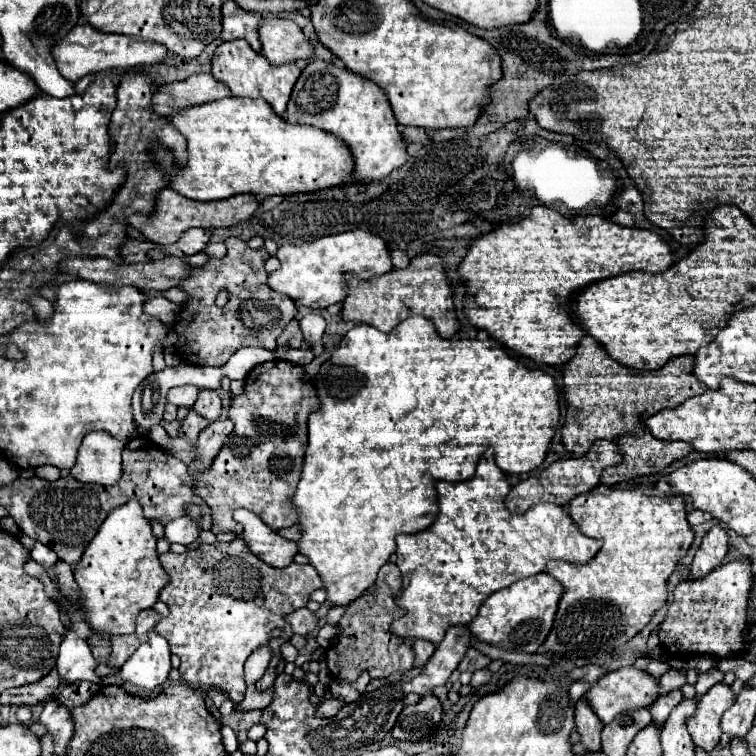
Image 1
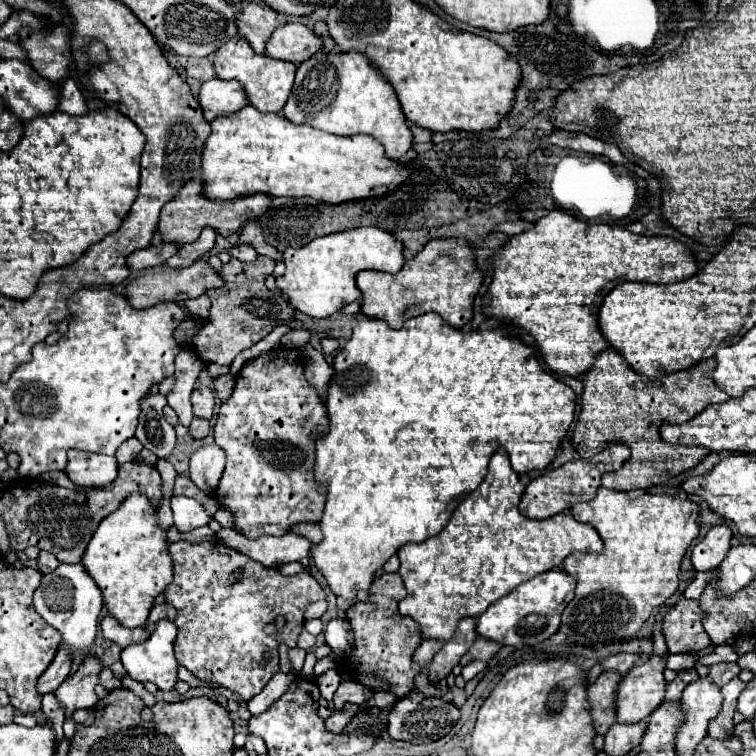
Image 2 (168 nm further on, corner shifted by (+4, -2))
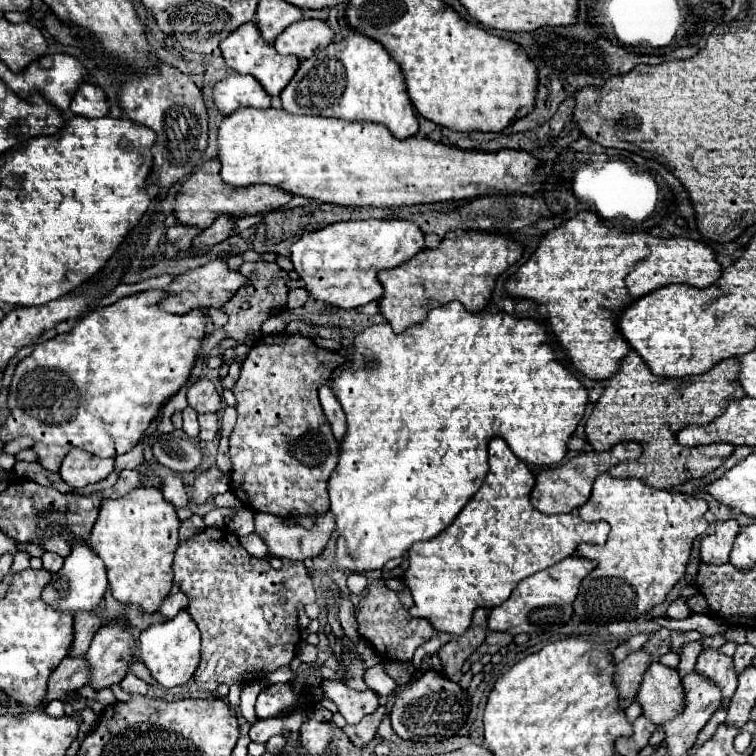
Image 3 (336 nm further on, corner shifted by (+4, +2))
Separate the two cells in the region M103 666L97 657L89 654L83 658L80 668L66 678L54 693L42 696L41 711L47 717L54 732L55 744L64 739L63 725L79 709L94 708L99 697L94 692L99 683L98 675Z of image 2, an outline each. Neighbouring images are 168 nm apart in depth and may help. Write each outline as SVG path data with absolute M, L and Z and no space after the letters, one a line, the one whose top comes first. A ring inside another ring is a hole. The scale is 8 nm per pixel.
M90 653L87 658L83 658L74 675L67 677L54 692L58 703L64 708L65 719L70 719L79 709L94 708L99 701L94 690L99 683L98 675L102 668L97 657Z
M48 693L42 696L41 711L47 717L49 724L54 732L55 744L57 745L64 739L63 725L65 721L64 708L54 696L54 693Z

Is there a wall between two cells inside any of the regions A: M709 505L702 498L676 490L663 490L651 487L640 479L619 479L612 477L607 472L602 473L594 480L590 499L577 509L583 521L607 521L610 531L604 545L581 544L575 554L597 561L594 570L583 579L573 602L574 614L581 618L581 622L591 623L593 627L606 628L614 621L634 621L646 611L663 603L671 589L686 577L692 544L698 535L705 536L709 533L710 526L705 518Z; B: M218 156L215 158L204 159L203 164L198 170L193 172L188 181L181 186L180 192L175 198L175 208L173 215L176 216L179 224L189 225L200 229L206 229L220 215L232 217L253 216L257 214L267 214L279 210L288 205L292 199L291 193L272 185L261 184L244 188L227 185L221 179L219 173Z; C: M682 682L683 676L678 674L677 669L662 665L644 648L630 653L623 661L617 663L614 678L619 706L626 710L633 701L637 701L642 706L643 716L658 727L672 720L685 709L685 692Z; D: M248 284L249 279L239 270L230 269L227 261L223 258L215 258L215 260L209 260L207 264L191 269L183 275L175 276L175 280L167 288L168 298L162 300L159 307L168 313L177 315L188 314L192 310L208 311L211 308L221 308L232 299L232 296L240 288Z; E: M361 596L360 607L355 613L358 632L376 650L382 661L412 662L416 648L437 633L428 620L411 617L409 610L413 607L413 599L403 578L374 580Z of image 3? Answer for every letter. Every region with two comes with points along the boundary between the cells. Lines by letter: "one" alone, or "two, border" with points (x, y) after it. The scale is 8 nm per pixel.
A: one
B: one
C: two, border (655, 661), (644, 671), (640, 678), (640, 686), (635, 700)
D: one
E: one

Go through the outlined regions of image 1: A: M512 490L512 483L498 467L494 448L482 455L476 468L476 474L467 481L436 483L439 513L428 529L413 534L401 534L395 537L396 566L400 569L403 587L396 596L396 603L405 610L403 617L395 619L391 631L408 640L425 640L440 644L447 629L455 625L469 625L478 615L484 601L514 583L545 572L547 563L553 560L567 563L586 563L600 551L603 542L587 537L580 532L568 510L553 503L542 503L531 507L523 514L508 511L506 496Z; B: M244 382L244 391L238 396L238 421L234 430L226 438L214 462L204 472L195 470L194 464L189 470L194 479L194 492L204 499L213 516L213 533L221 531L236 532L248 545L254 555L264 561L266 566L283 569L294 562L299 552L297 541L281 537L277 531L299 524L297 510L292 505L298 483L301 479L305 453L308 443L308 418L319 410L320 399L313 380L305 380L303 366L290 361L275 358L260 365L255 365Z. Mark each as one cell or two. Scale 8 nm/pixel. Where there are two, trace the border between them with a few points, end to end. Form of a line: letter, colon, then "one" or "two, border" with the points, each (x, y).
A: one
B: two, border (276, 532), (254, 513), (239, 507), (232, 514), (242, 528), (242, 532), (238, 534)

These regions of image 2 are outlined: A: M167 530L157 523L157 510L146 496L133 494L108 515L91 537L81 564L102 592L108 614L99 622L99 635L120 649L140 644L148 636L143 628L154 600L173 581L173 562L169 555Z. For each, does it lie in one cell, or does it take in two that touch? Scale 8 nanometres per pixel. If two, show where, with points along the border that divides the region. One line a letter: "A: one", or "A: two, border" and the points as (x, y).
A: two, border (107, 615), (113, 616), (124, 627), (142, 628)

